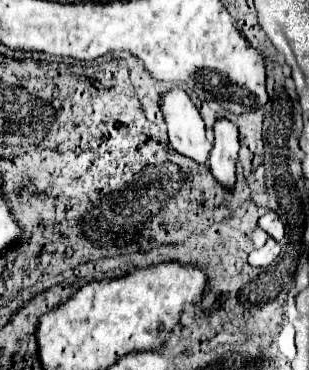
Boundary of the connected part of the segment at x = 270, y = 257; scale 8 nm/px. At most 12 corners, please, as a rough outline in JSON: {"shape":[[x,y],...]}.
{"shape":[[269,238],[249,254],[251,266],[267,266],[279,256],[279,244]]}

